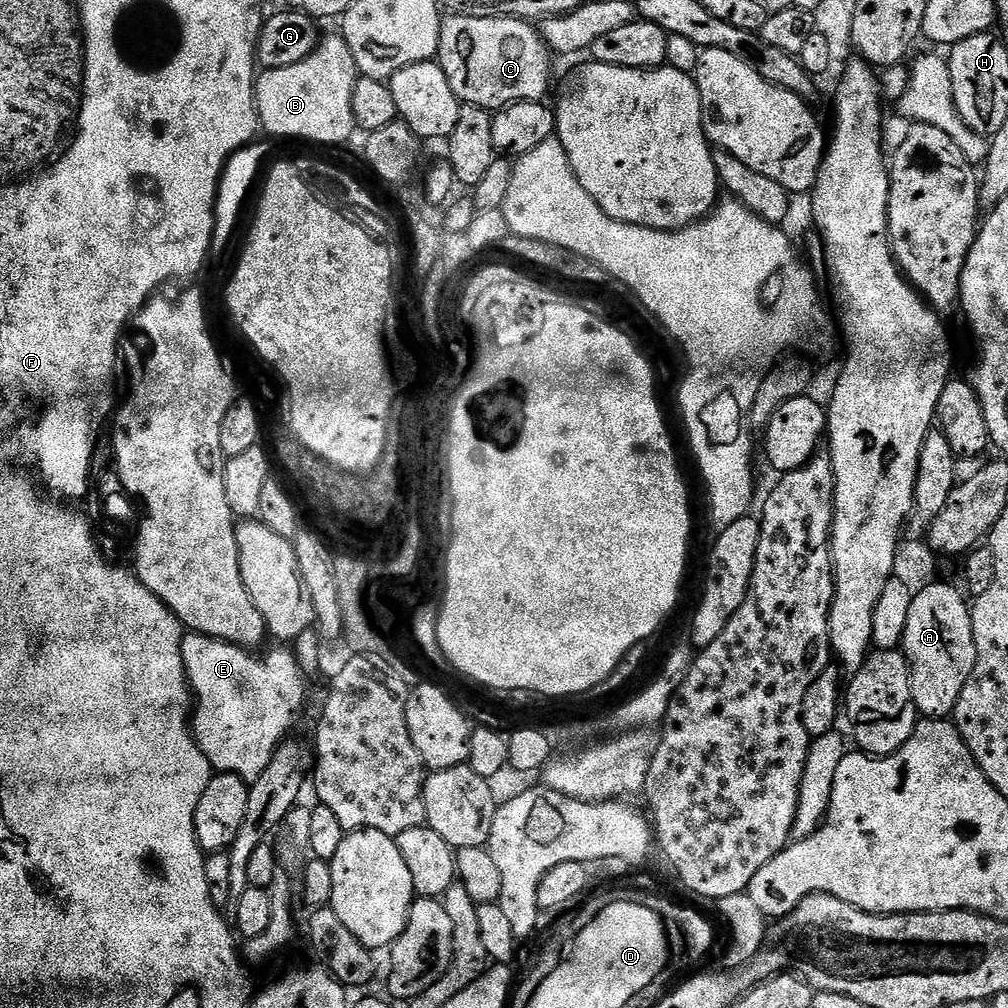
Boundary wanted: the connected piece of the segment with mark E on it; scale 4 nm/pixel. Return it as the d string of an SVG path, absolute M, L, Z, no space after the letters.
M188 634L180 641L182 646L182 658L184 659L184 669L188 675L188 687L191 695L194 697L194 707L190 712L190 727L192 735L196 738L196 745L206 754L206 758L213 766L217 773L229 772L238 778L253 782L256 780L266 766L270 765L271 759L274 758L276 748L286 740L287 733L296 724L296 715L304 708L304 681L306 676L301 671L300 664L291 651L283 652L282 649L276 648L273 652L268 652L265 656L251 656L247 647L231 643L207 634Z

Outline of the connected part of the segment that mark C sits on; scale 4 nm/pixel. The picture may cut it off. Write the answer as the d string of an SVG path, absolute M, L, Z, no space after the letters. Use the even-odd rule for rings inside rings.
M515 16L443 17L438 63L461 104L499 110L523 100L545 99L552 80L553 53L531 23Z

